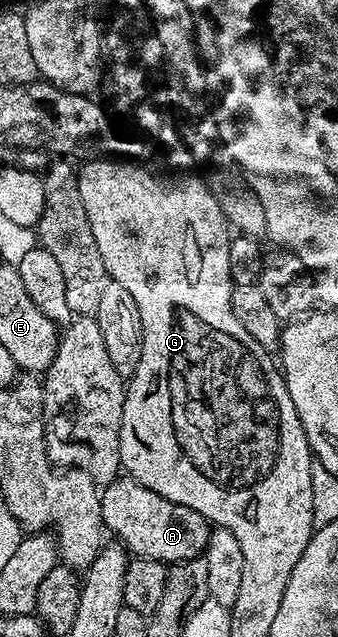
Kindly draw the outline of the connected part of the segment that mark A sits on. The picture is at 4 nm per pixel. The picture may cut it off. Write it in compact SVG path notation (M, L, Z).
M121 475L106 486L103 486L100 495L100 506L102 507L102 523L109 534L113 533L115 540L128 550L132 557L145 557L165 563L178 561L189 561L195 557L204 555L204 548L208 546L208 540L212 534L210 522L207 517L198 515L190 507L182 507L154 491L150 487L140 485L127 475Z

